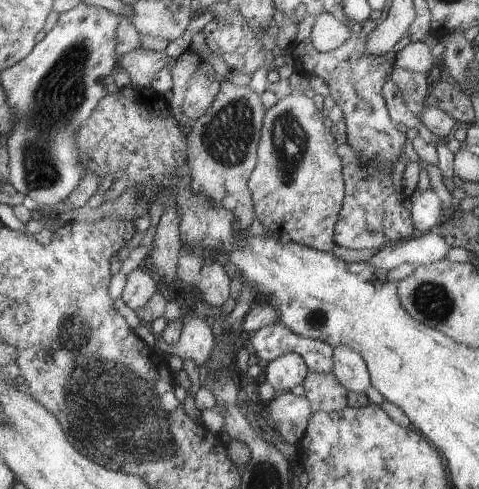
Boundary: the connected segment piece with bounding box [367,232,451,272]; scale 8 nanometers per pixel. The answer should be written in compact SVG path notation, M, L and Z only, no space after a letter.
M435 232L423 233L385 246L367 263L386 272L405 263L410 263L417 268L446 259L449 250L451 246L445 237Z

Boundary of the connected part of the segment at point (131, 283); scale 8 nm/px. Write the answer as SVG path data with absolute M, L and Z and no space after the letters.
M138 269L128 277L127 287L121 298L126 306L137 312L147 307L158 292L159 286L155 278L151 278L143 269Z

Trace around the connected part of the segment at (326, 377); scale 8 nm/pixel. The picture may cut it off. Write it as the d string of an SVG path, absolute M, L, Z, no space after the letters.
M311 371L303 382L304 396L311 402L314 411L333 413L346 410L347 388L331 373Z

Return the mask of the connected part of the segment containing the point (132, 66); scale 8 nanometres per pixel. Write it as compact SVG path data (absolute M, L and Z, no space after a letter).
M139 46L120 60L120 64L130 74L135 87L151 87L151 80L159 70L167 66L169 58L164 51L154 52Z

